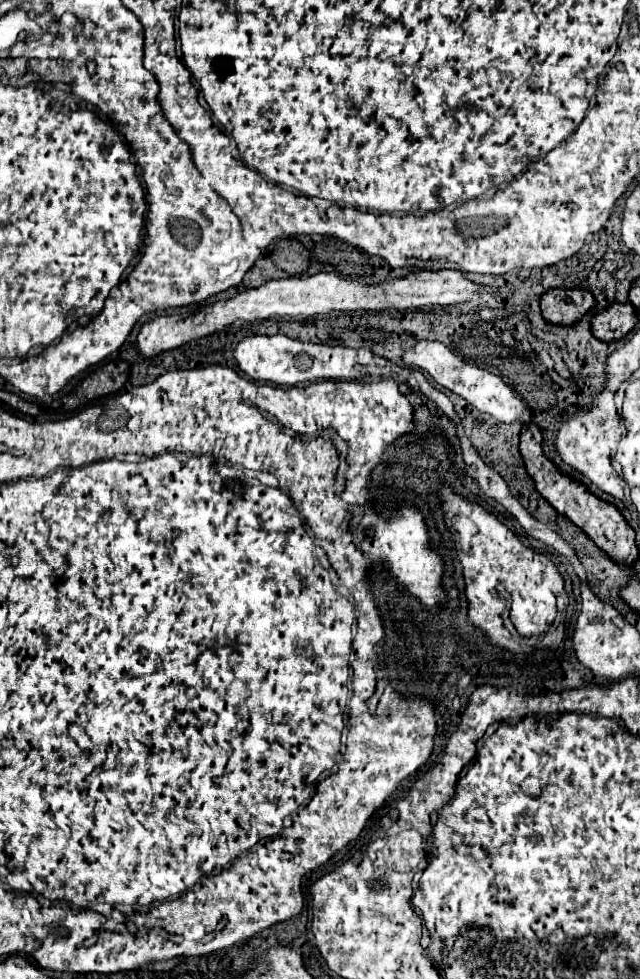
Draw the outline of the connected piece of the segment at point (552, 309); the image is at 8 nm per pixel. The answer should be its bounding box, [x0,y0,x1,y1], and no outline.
[541,289,595,325]

